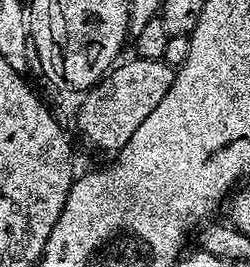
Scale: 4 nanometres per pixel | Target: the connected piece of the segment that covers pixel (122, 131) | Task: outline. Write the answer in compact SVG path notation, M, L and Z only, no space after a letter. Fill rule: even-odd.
M124 59L118 66L112 67L107 75L82 97L75 124L79 132L95 148L103 152L118 153L120 148L133 138L133 130L157 110L161 98L169 94L175 81L176 69L161 60ZM120 67L120 68L119 68ZM87 96L87 97L86 97Z

